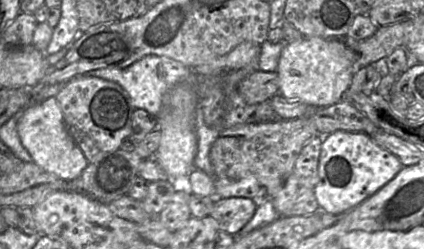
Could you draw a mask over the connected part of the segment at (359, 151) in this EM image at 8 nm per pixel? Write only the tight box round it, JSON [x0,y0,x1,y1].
[313,131,403,215]

